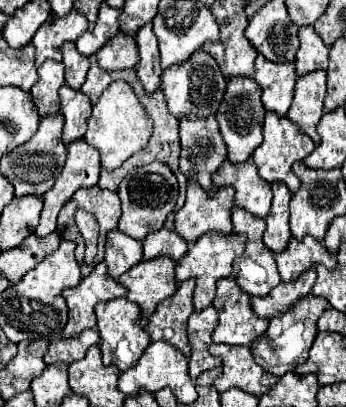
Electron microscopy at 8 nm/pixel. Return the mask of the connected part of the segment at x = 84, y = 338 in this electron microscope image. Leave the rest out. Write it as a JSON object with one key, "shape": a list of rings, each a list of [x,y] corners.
{"shape":[[[88,330],[88,332],[80,332],[80,336],[72,336],[72,338],[62,338],[58,342],[52,342],[48,346],[48,352],[44,356],[46,364],[54,364],[54,362],[66,362],[72,364],[76,360],[80,360],[90,346],[100,342],[100,334],[98,330]]]}

